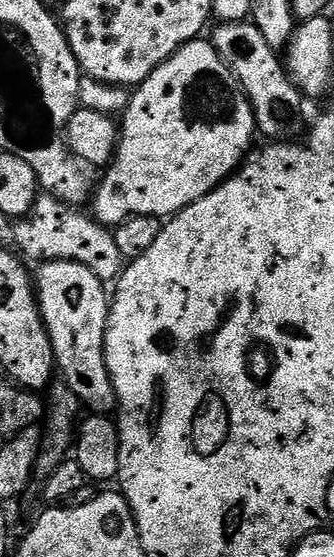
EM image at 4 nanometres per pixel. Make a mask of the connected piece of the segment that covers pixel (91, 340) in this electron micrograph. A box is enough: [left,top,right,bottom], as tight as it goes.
[35,260,117,415]

